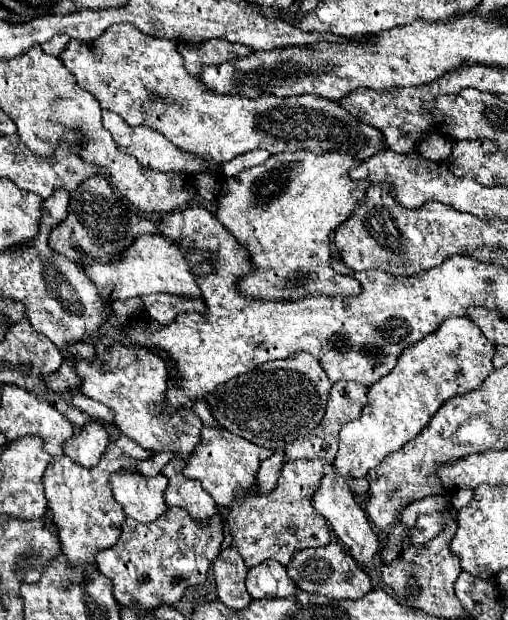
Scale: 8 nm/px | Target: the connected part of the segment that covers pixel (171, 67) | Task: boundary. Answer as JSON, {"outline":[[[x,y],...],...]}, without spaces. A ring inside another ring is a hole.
{"outline":[[[114,24],[98,40],[80,42],[70,40],[66,50],[60,54],[60,60],[74,72],[78,84],[88,90],[104,110],[112,110],[124,118],[130,126],[148,126],[166,136],[178,150],[196,154],[216,164],[224,164],[234,156],[248,150],[268,150],[270,154],[278,152],[296,152],[308,150],[314,154],[326,154],[330,150],[342,150],[352,154],[356,160],[368,160],[380,150],[386,148],[384,136],[378,128],[360,122],[346,108],[334,100],[322,96],[288,96],[278,98],[274,94],[262,94],[258,98],[244,98],[238,94],[216,94],[208,90],[200,80],[194,80],[184,64],[182,56],[176,50],[176,42],[164,38],[152,38],[140,32],[132,24]]]}

